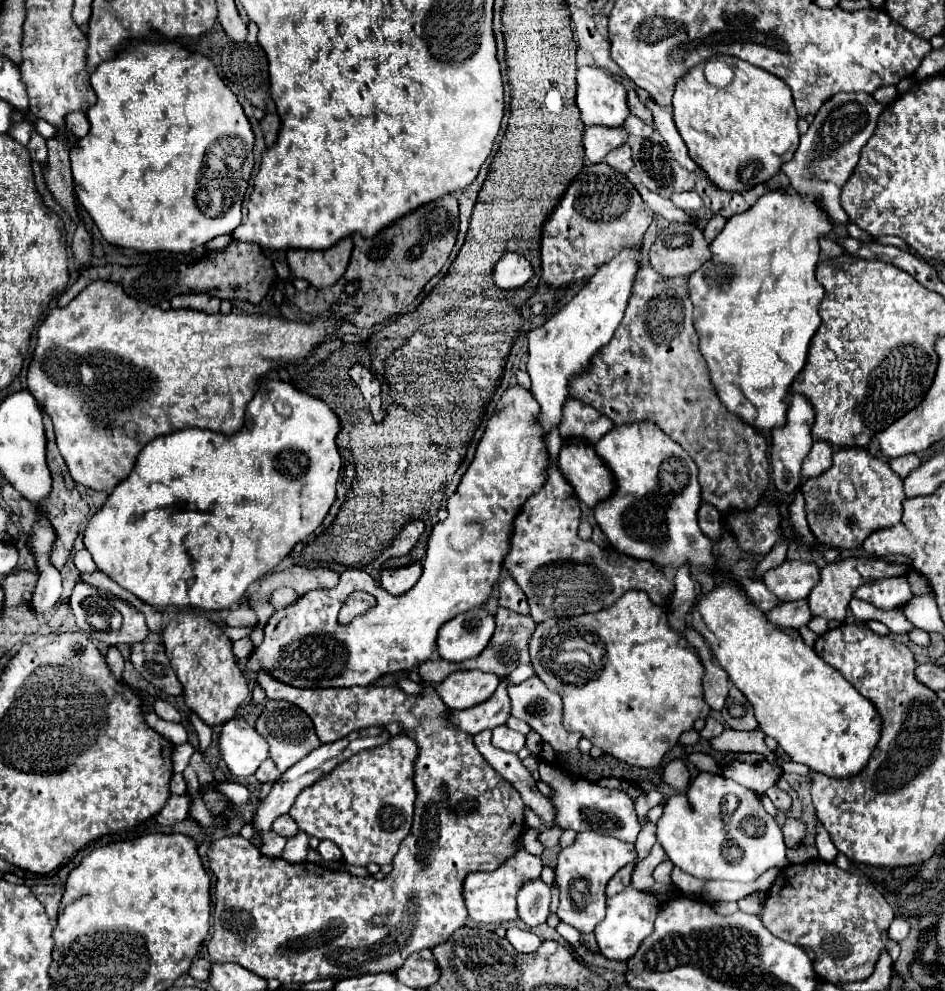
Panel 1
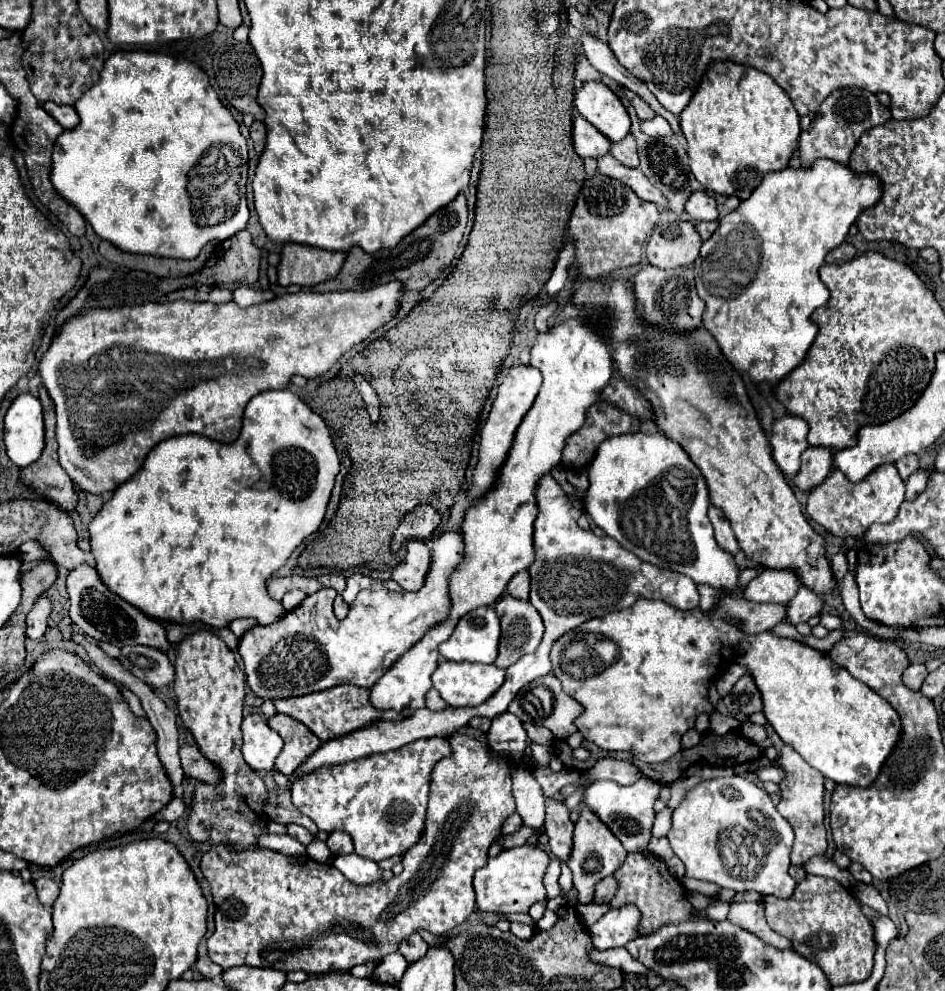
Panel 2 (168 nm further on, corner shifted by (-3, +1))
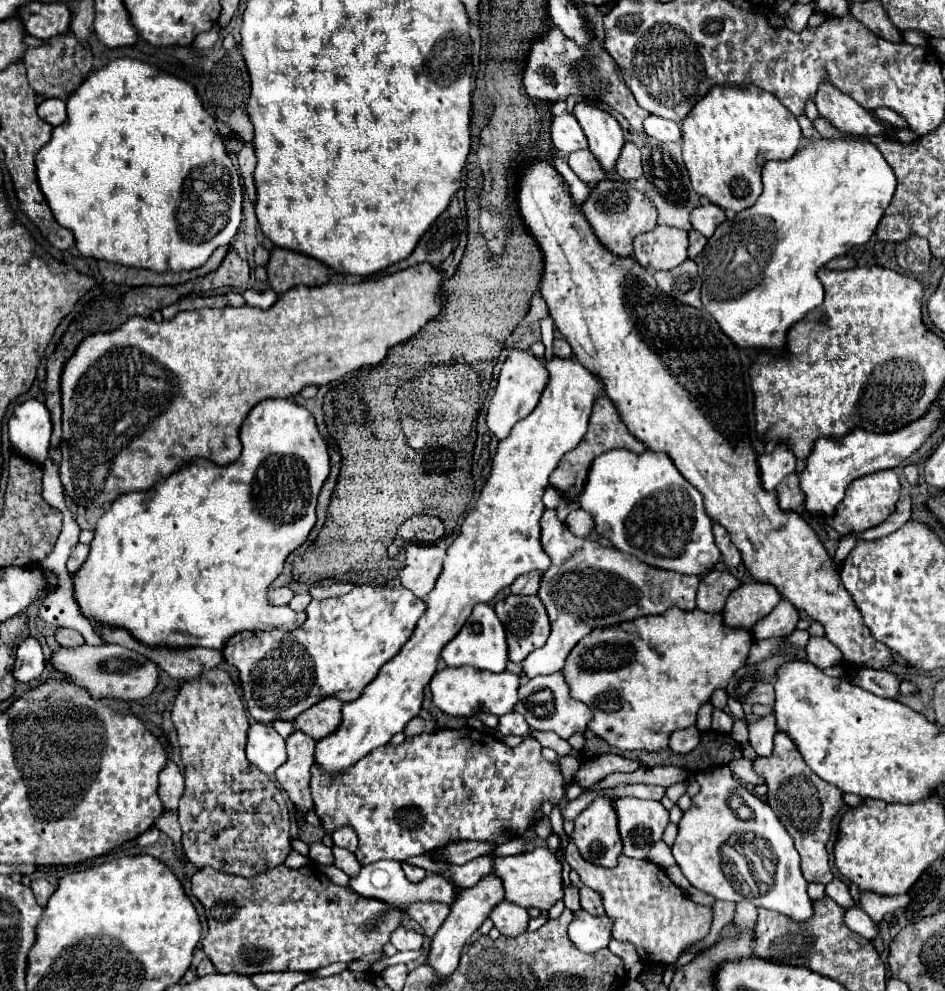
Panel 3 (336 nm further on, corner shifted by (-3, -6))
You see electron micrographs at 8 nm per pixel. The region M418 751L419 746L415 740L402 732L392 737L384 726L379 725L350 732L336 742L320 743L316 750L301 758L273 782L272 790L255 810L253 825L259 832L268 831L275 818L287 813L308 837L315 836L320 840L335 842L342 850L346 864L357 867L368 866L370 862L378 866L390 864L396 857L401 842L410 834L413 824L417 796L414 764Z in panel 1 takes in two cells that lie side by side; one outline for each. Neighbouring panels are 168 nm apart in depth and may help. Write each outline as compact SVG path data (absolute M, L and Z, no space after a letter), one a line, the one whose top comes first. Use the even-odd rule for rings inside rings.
M374 725L369 728L363 728L363 730L350 732L345 738L340 738L336 742L320 743L320 746L316 747L316 750L313 750L305 758L301 758L289 770L281 773L280 778L276 782L273 782L272 790L270 790L266 798L259 802L255 810L255 815L253 815L252 821L255 829L259 832L270 830L274 819L290 811L290 807L296 801L296 797L298 797L298 794L304 788L308 788L314 782L318 782L318 780L326 776L331 770L334 770L335 766L346 762L347 759L350 759L355 754L376 748L376 746L382 746L382 744L386 744L390 739L392 739L392 736L390 736L390 732L384 726Z
M402 732L393 736L382 746L355 754L346 762L335 766L326 776L304 788L296 797L287 814L298 824L300 831L308 837L331 840L343 852L343 861L357 867L373 862L382 866L390 864L399 850L401 842L408 837L413 824L416 789L414 785L414 764L419 751L418 743Z

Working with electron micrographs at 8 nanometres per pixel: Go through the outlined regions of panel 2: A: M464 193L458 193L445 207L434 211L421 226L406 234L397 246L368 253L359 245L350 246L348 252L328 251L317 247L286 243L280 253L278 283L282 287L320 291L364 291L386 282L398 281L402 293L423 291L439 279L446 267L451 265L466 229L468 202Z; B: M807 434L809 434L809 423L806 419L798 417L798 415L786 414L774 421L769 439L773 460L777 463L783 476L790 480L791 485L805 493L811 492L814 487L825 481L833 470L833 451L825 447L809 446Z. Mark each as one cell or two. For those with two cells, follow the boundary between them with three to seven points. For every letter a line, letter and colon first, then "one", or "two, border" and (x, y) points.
A: two, border (346, 252), (341, 268), (335, 276), (318, 282), (309, 288)
B: two, border (809, 446), (800, 455), (799, 468), (794, 476), (789, 479)

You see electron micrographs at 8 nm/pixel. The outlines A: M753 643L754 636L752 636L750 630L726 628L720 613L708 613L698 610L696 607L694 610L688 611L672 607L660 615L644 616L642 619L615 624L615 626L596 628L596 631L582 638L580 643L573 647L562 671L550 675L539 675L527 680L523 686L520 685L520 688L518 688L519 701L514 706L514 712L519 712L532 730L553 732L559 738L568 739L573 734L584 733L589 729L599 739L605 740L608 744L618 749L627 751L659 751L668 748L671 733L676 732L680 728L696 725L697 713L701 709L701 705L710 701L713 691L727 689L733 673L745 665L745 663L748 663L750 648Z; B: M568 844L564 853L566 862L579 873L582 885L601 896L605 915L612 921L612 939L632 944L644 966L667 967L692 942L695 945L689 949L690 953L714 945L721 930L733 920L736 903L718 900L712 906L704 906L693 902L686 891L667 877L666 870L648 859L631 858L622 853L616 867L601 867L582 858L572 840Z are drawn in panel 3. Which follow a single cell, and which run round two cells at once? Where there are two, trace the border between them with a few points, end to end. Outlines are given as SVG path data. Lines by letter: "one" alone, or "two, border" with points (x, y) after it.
A: two, border (563, 671), (569, 694), (581, 701), (592, 713), (588, 728)
B: two, border (711, 906), (712, 921), (708, 928), (708, 933), (695, 943)

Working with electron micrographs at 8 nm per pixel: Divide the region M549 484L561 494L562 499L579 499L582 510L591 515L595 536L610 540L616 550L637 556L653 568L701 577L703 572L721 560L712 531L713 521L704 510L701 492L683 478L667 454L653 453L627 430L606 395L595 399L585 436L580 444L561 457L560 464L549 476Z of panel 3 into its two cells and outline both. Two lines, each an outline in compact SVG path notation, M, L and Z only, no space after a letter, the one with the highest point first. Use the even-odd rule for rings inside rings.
M606 395L599 396L595 399L590 412L589 423L585 436L582 437L580 444L577 444L573 450L566 452L561 457L560 464L549 476L549 484L561 494L562 499L575 500L583 492L587 475L593 460L600 454L613 449L625 449L625 451L636 452L636 454L645 452L648 448L644 442L640 442L627 430L627 427L617 413L613 402Z
M613 449L593 460L583 492L578 496L582 510L591 515L594 534L610 540L616 550L637 556L653 568L673 570L689 576L700 576L717 565L721 553L715 544L711 518L704 510L704 499L693 485L683 478L673 461L664 452L643 453Z

